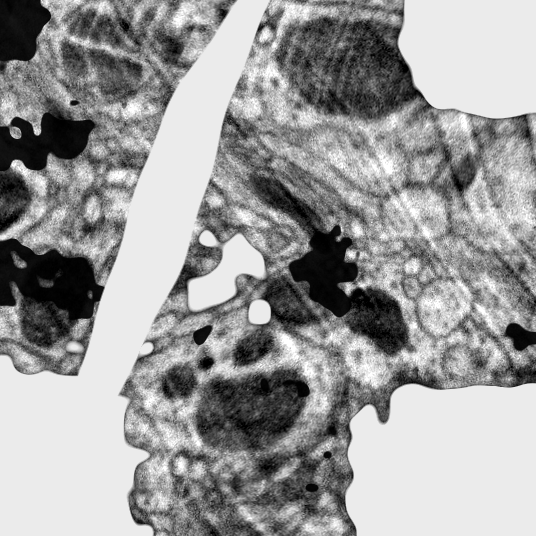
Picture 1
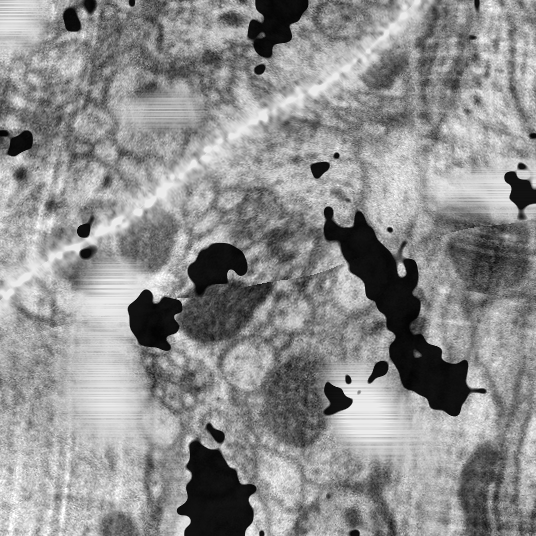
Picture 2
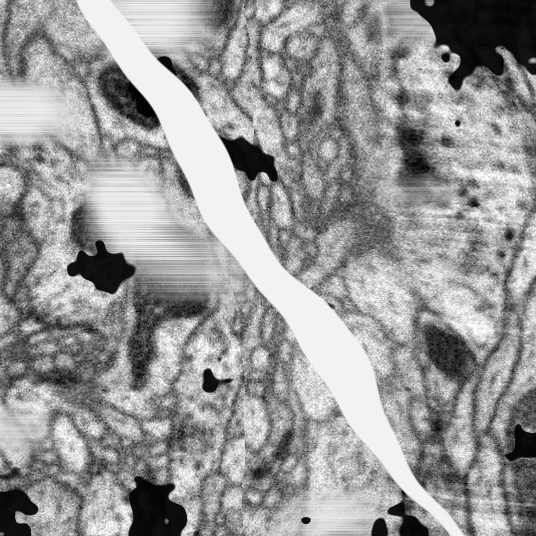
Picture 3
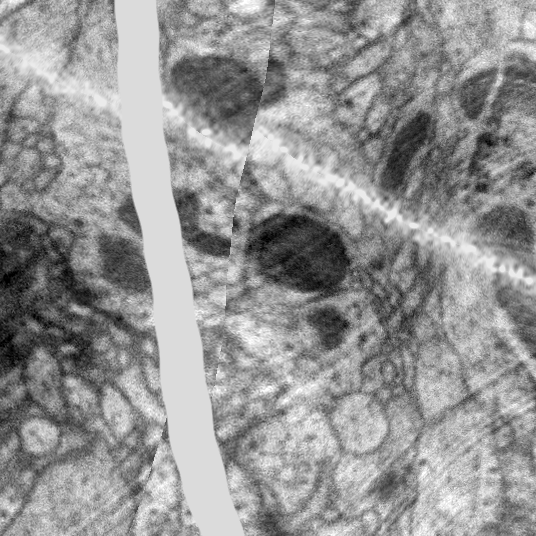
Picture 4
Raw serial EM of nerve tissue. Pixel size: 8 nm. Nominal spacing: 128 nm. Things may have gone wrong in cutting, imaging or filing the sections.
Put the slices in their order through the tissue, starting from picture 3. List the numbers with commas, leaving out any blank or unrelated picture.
3, 4, 1, 2

